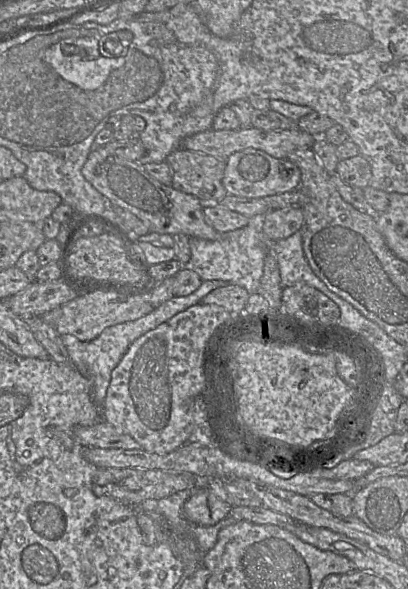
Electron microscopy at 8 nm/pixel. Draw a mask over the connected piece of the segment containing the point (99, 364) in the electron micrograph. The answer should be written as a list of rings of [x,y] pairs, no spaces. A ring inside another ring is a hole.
[[[223,280],[203,281],[200,287],[188,296],[174,296],[161,304],[151,313],[134,321],[124,322],[106,328],[98,337],[91,341],[81,341],[71,334],[61,335],[62,341],[68,350],[72,365],[90,382],[92,396],[95,404],[102,407],[106,398],[107,390],[111,381],[111,374],[119,364],[122,357],[128,350],[129,346],[146,332],[156,328],[160,324],[171,319],[176,314],[188,309],[189,307],[199,304],[201,299],[211,291],[231,285]]]

